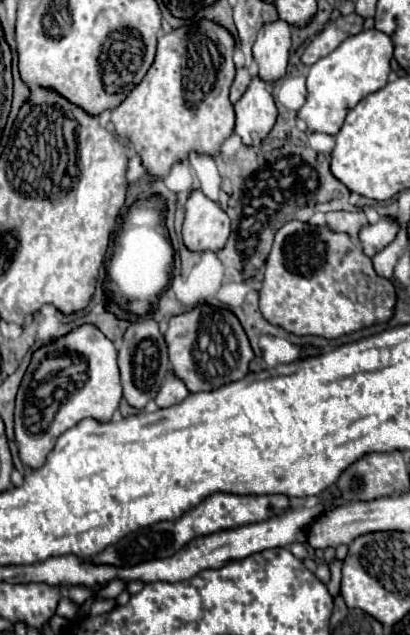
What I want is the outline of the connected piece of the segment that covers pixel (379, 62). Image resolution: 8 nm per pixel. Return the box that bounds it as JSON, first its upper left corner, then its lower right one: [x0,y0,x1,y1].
[297,30,393,134]

